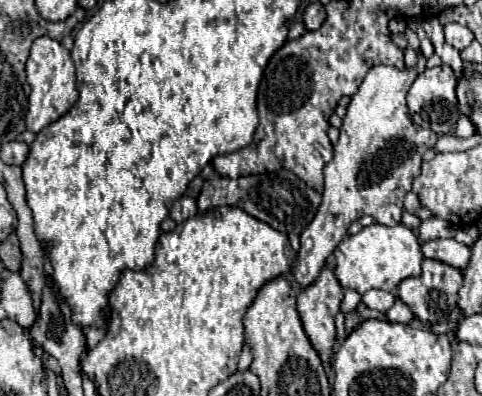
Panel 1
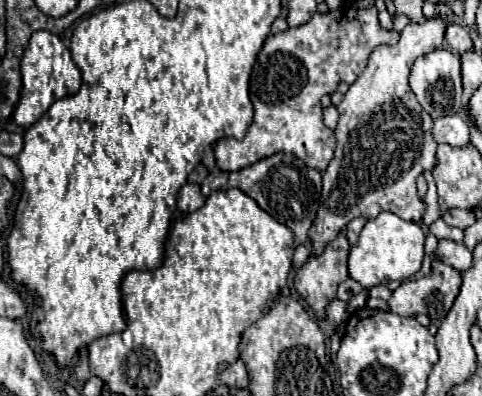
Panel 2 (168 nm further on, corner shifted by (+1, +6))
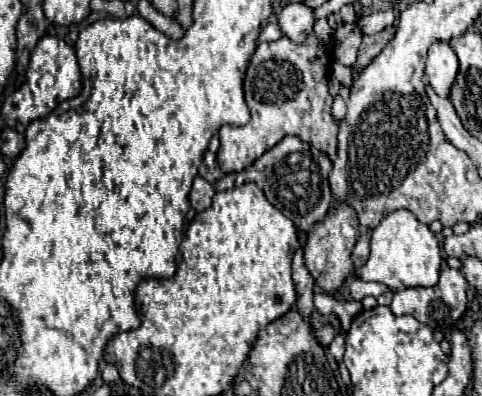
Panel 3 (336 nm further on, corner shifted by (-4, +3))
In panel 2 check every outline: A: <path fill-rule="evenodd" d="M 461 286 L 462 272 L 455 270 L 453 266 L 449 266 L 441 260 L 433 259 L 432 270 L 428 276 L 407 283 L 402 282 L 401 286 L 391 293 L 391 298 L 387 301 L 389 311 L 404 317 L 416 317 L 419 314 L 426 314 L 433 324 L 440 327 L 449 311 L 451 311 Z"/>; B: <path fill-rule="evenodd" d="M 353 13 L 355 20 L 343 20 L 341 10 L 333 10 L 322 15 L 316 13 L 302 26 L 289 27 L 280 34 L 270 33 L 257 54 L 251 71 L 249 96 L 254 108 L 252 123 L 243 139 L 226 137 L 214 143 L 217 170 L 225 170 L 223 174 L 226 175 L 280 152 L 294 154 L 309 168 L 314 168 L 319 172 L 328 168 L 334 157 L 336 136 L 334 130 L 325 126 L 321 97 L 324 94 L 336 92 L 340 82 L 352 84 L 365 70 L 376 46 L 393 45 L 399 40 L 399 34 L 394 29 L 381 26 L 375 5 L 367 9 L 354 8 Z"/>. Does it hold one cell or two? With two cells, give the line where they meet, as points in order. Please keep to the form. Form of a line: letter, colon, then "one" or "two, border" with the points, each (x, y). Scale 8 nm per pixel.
A: one
B: one

